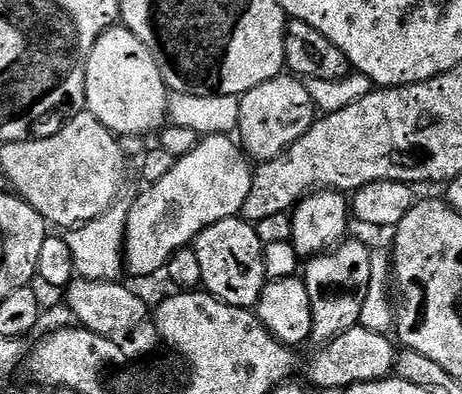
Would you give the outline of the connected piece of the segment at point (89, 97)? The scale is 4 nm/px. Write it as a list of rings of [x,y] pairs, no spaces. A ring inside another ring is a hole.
[[[115,27],[106,29],[100,39],[96,39],[86,64],[86,109],[96,115],[96,119],[100,119],[100,123],[108,127],[111,133],[119,138],[145,138],[146,133],[152,132],[153,129],[161,130],[168,121],[167,105],[170,95],[171,92],[160,75],[160,67],[156,67],[156,59],[152,59],[152,51],[148,51],[148,47],[144,47],[144,43],[140,43],[140,39],[132,35],[132,31]]]

